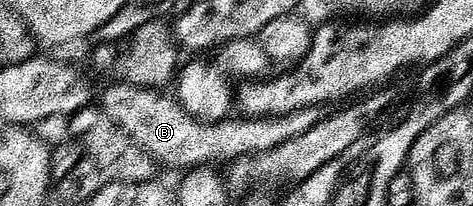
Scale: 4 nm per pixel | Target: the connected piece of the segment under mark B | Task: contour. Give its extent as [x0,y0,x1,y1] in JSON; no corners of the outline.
[101,81,329,169]

